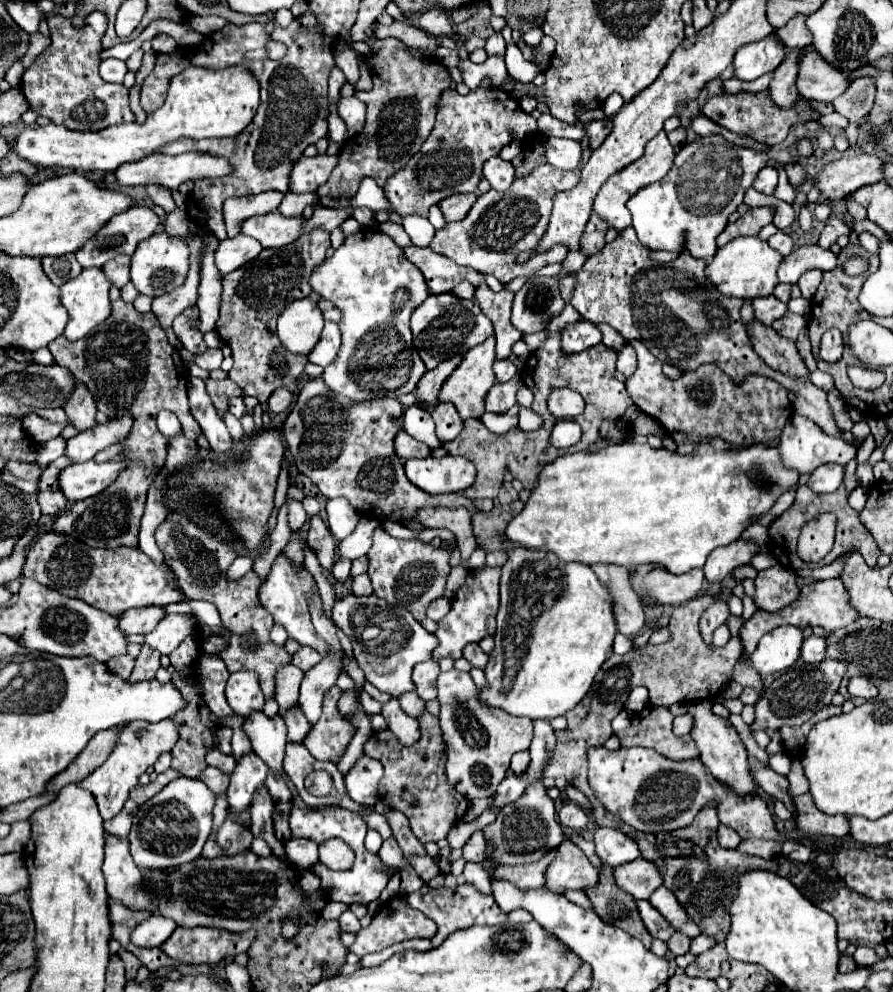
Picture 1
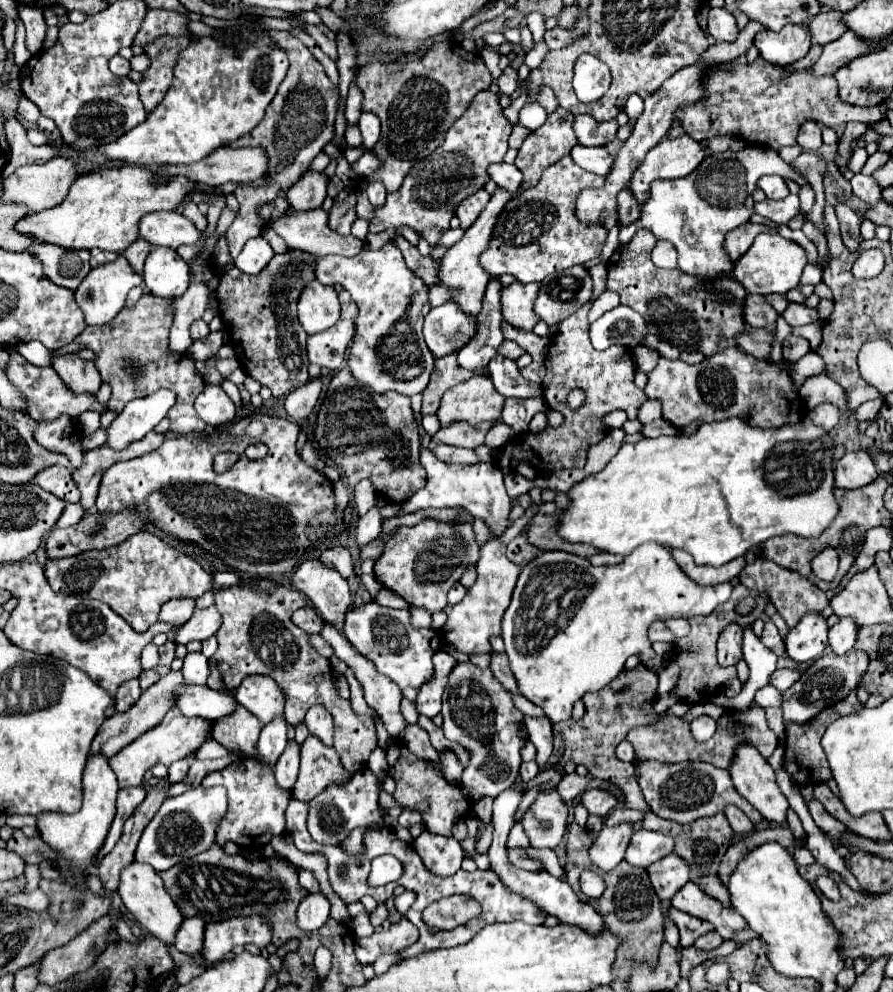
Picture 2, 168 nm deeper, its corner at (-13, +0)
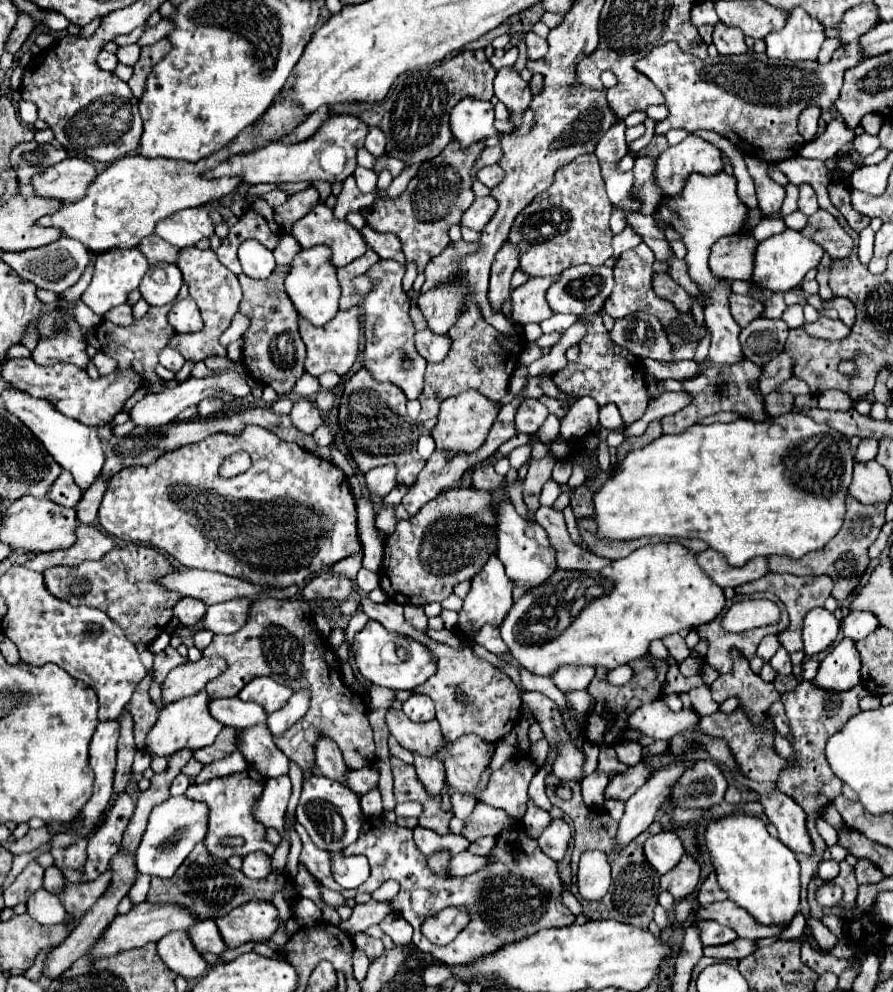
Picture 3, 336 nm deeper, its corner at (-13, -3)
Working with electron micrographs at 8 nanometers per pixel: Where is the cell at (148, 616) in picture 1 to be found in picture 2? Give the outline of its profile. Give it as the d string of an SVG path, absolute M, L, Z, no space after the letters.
M174 598L162 606L158 620L168 622L174 628L180 628L190 618L192 612L194 612L194 600L192 598Z

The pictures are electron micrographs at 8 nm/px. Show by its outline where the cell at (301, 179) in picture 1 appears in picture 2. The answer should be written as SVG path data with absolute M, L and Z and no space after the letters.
M306 170L302 178L286 192L286 198L294 210L310 210L322 206L326 198L328 176L324 172Z

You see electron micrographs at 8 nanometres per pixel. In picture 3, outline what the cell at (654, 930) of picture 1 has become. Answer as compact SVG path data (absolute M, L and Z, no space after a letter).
M696 921L696 925L698 925L698 931L702 933L704 945L726 945L738 939L738 935L732 929L722 927L716 921Z

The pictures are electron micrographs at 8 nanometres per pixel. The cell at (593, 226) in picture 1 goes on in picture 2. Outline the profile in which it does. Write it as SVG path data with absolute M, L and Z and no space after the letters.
M622 190L618 194L618 224L628 226L640 218L640 206L634 206L634 198L630 198L630 190Z

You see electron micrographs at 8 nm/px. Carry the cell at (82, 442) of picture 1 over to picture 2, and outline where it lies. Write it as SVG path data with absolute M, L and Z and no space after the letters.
M158 390L146 398L128 402L106 430L106 446L112 450L124 450L132 442L142 440L168 414L168 410L174 406L174 400L174 392Z

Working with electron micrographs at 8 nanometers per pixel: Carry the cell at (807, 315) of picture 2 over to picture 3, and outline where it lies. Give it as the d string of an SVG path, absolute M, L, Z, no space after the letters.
M820 317L820 321L816 323L804 323L804 329L812 337L818 337L824 341L840 341L850 333L850 327L846 327L842 321L834 321L828 317Z

